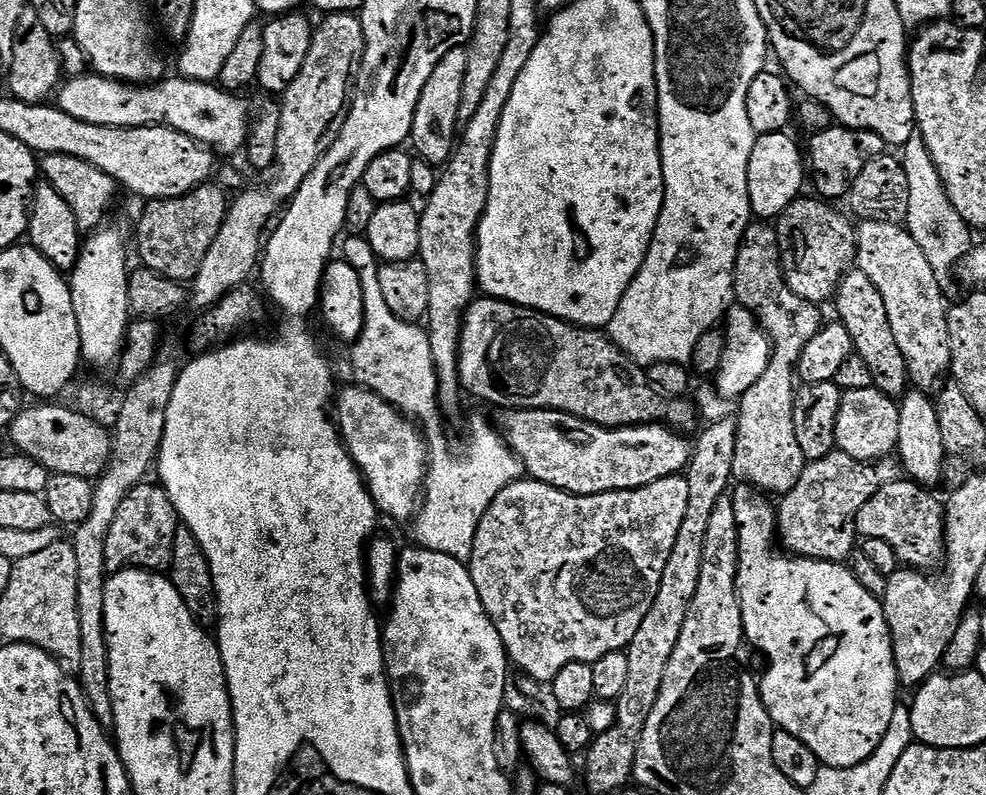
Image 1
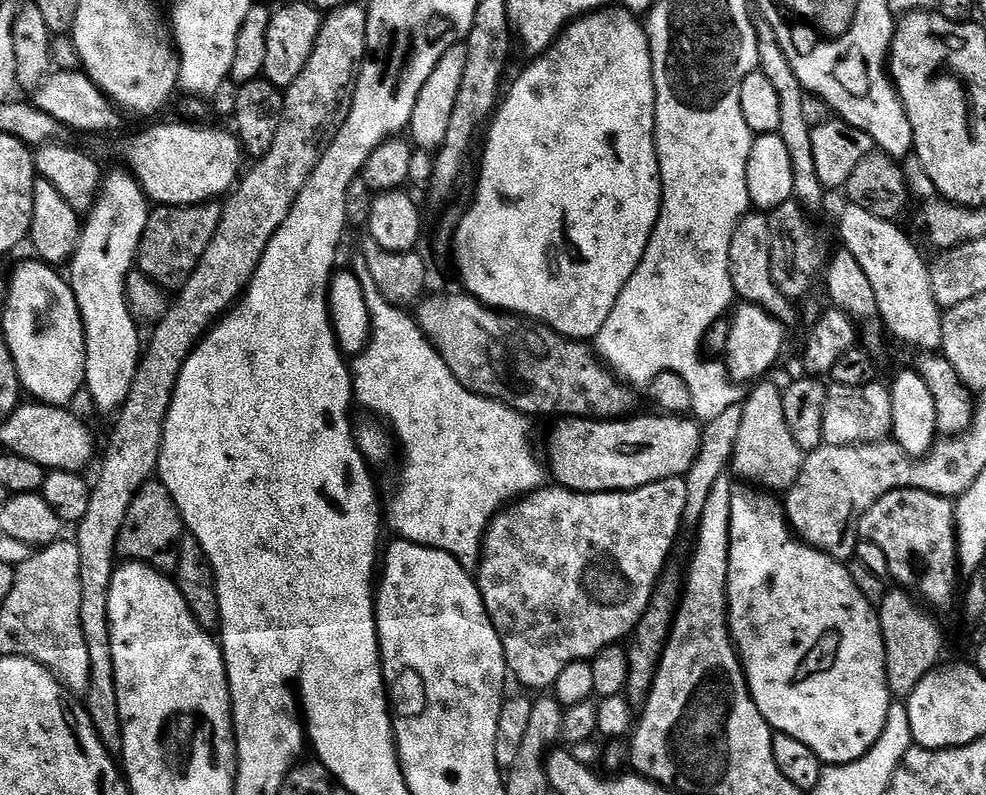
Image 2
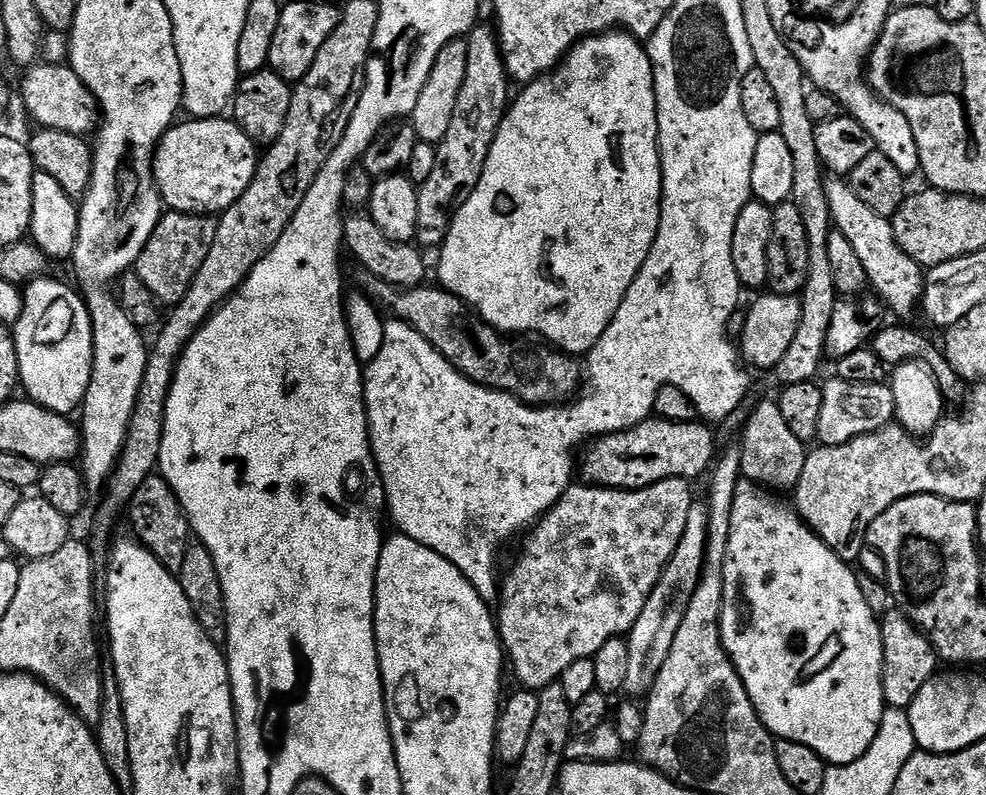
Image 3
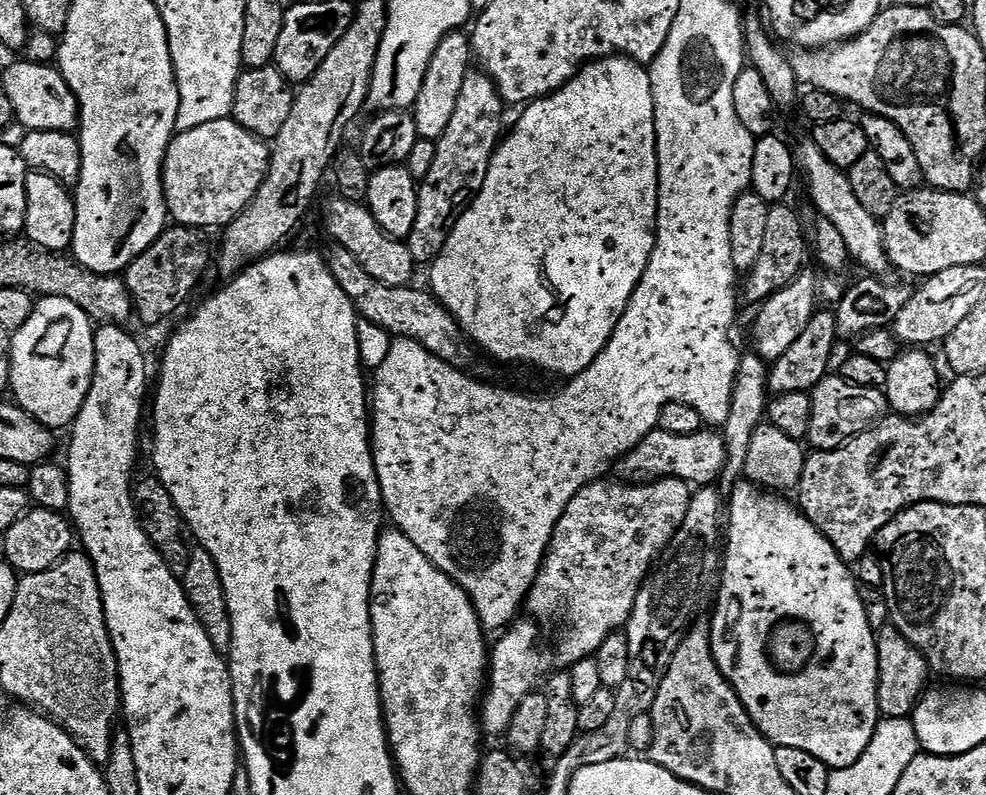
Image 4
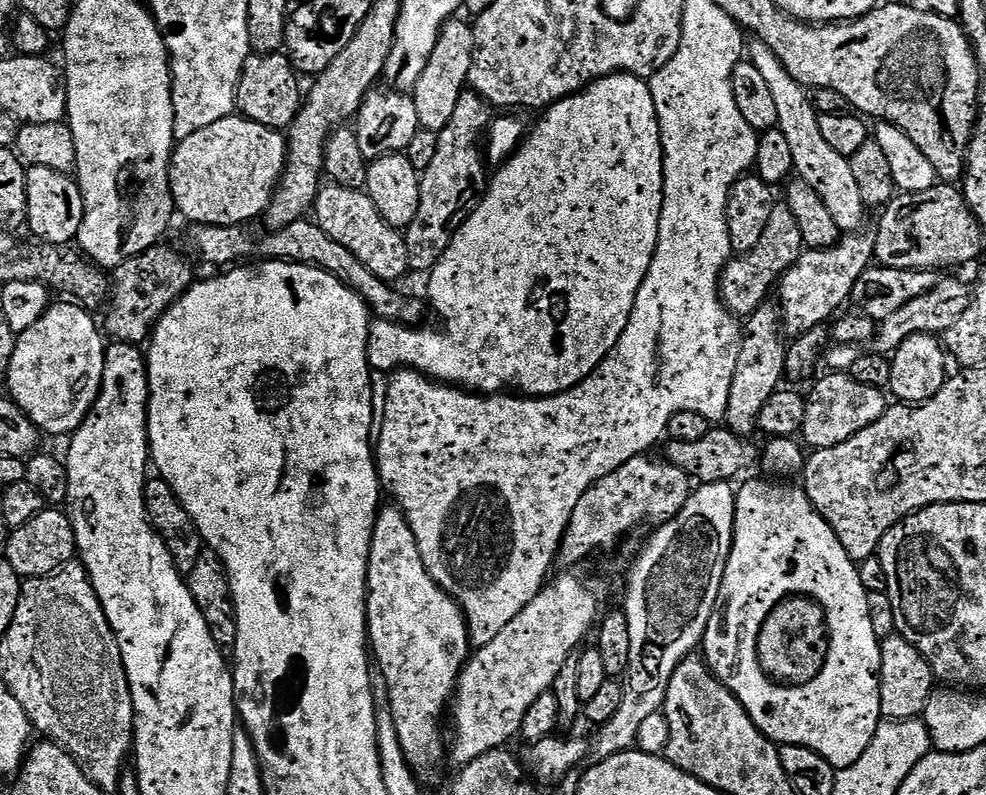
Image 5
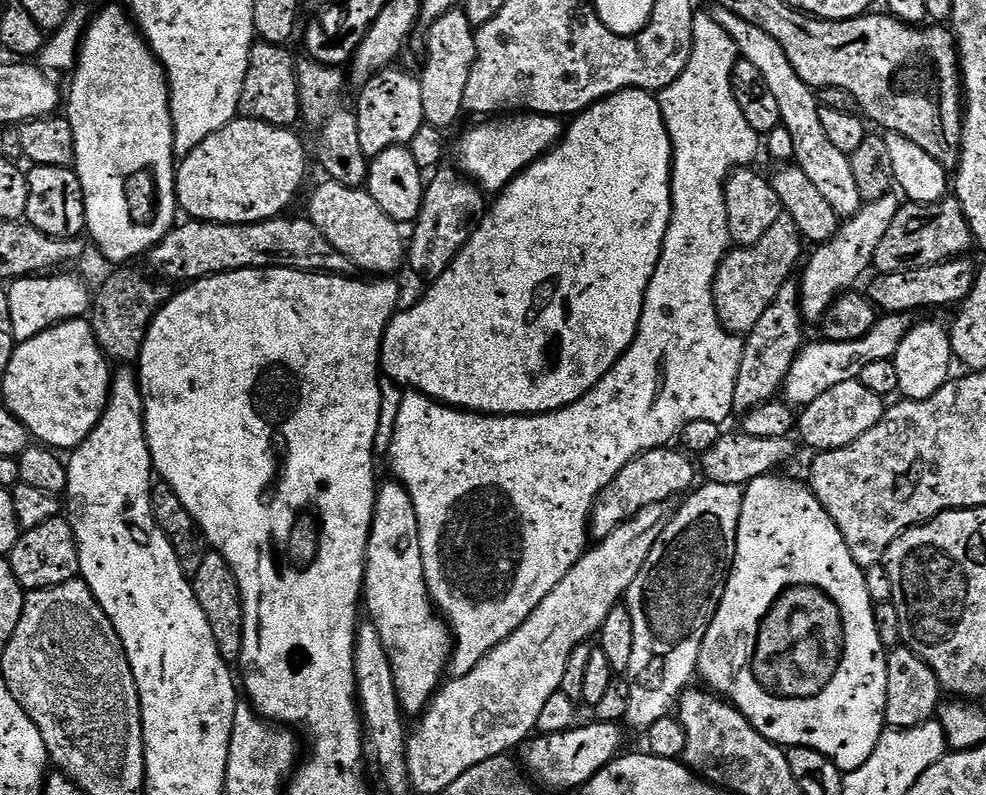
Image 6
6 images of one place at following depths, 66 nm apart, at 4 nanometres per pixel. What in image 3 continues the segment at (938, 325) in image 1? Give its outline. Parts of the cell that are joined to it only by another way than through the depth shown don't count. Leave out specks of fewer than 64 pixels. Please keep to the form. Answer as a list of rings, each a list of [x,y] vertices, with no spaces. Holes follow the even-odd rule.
[[[829,179],[825,183],[825,188],[835,231],[841,232],[846,242],[854,246],[875,295],[879,296],[891,311],[893,308],[900,316],[910,315],[915,308],[917,311],[922,304],[926,272],[918,262],[914,262],[914,258],[910,258],[898,246],[891,219],[874,214],[874,210],[870,210],[870,206],[866,206],[866,202],[862,202],[862,198],[854,194],[851,183],[847,179]]]

